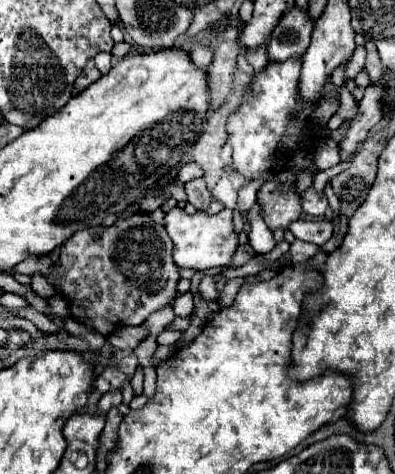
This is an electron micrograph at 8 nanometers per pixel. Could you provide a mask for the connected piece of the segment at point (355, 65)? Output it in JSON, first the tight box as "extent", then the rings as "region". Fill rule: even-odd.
{"extent":[346,45,366,79],"region":[[[358,45],[358,47],[354,49],[352,61],[350,61],[348,69],[346,69],[346,79],[354,79],[356,73],[364,67],[364,63],[366,63],[366,49],[364,49],[364,45]]]}

